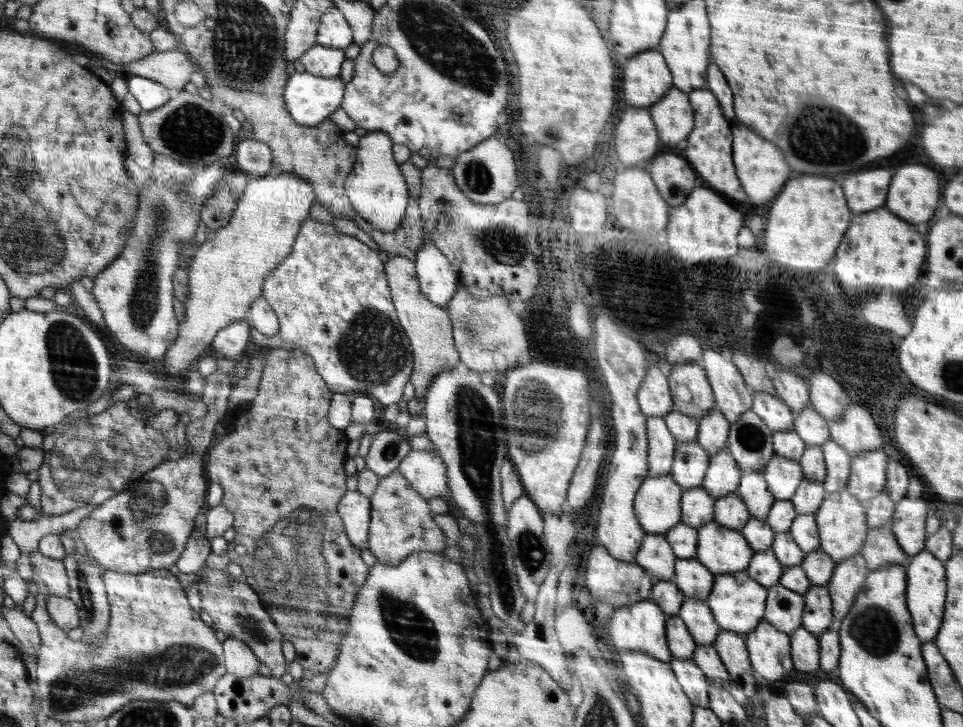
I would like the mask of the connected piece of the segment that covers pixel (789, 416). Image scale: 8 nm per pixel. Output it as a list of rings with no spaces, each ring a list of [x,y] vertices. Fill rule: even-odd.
[[[752,391],[754,411],[774,433],[779,430],[794,431],[795,414],[791,408],[778,396],[769,392]]]

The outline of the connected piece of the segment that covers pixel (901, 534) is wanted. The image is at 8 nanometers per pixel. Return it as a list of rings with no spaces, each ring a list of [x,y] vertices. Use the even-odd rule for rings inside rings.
[[[904,497],[895,503],[892,526],[896,542],[907,555],[925,550],[928,505],[920,498]]]

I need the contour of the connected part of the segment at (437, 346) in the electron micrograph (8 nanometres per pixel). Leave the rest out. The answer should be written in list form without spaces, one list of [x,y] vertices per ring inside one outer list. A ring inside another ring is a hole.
[[[406,256],[390,257],[384,270],[397,317],[413,349],[413,371],[409,381],[414,385],[416,398],[424,401],[425,392],[434,380],[434,375],[440,371],[452,370],[461,362],[454,344],[451,322],[447,311],[430,302],[420,290],[412,260]]]

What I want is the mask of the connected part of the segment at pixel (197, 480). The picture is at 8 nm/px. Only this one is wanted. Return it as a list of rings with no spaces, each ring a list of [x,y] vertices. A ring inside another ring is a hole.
[[[190,451],[154,467],[82,520],[76,528],[80,542],[100,566],[138,574],[168,569],[178,562],[188,537],[193,534],[194,518],[206,508],[209,483],[204,473],[204,457],[202,453]]]

